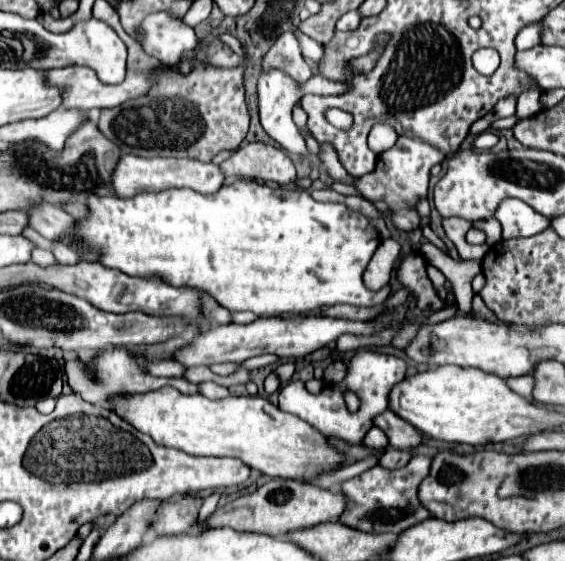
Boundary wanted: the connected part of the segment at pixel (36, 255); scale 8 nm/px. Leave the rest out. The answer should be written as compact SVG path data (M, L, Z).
M36 248L36 250L32 250L32 262L40 264L40 266L50 266L50 264L54 264L56 260L54 260L52 252L42 250L42 248Z

